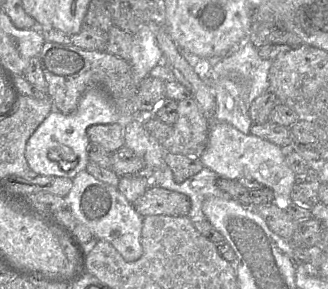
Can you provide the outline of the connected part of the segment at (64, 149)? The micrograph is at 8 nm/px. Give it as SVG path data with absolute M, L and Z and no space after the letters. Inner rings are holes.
M91 87L80 98L78 108L74 113L63 114L53 109L45 118L27 142L26 161L38 175L66 177L73 180L77 173L86 170L89 161L90 140L87 129L92 125L119 122L123 122L123 119L114 101L102 88Z

